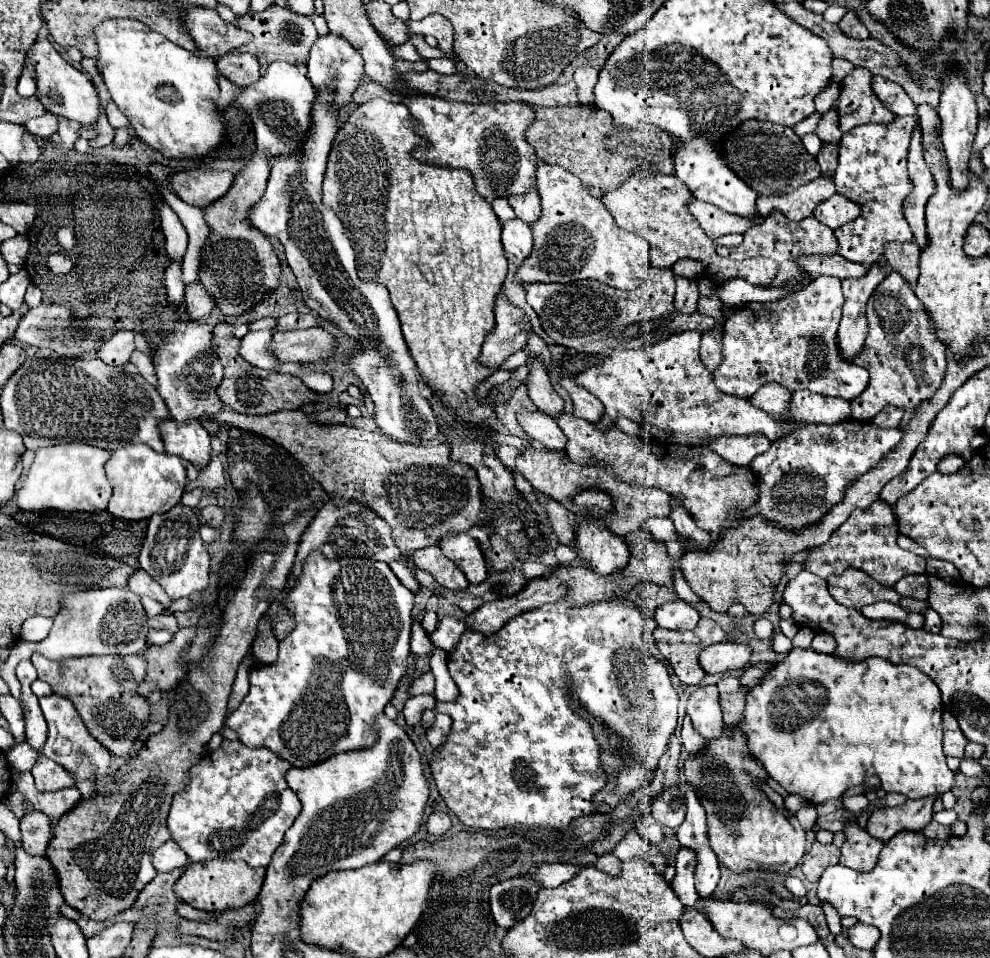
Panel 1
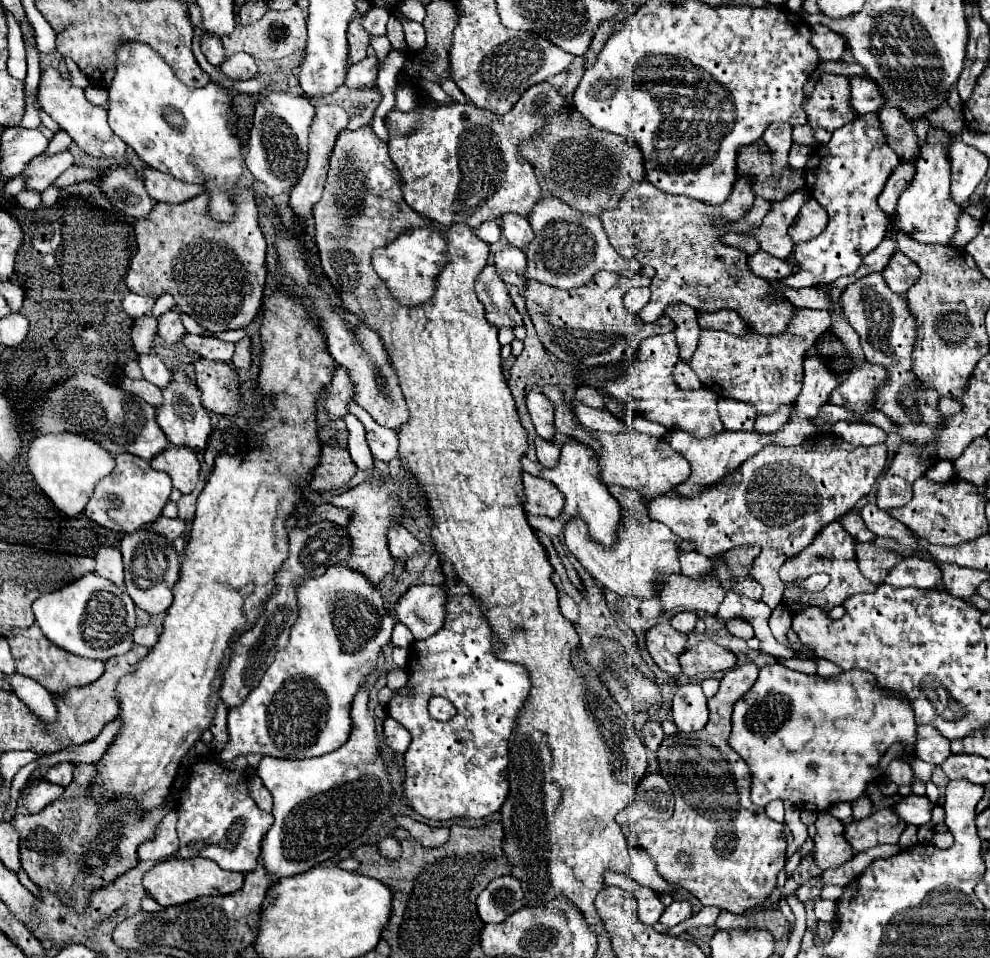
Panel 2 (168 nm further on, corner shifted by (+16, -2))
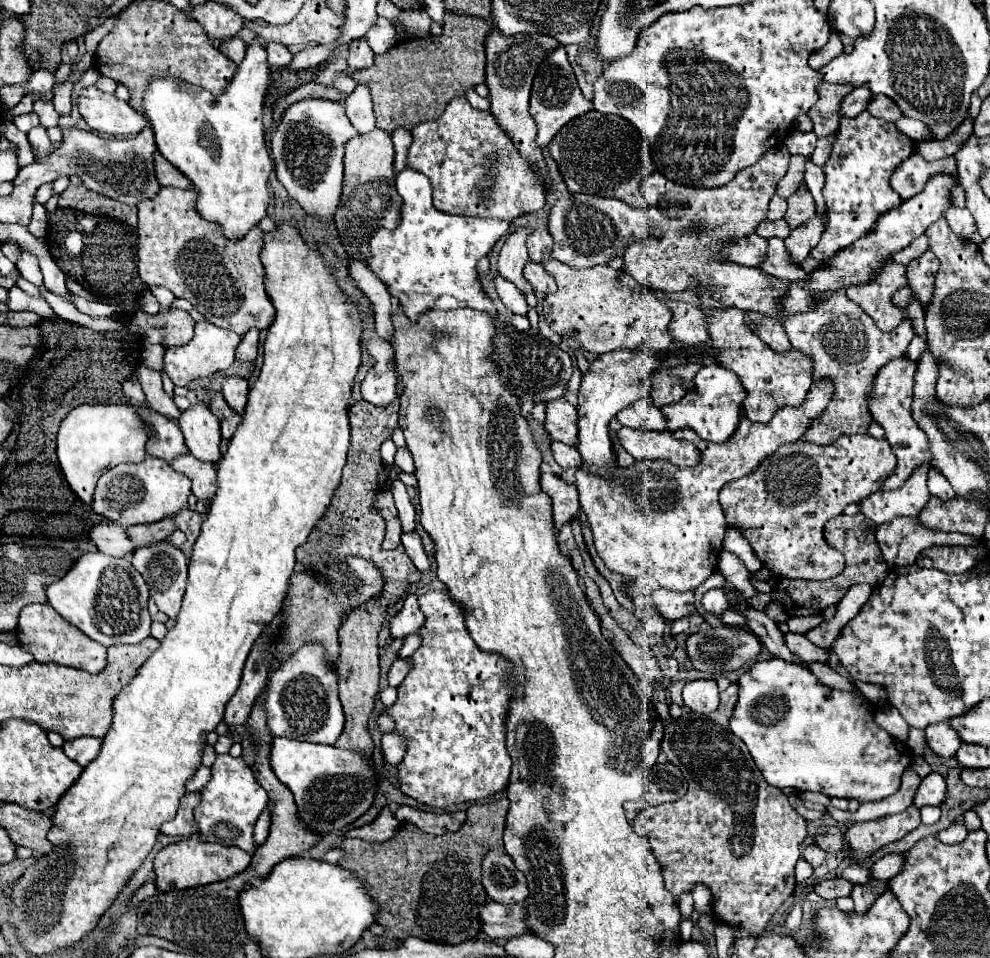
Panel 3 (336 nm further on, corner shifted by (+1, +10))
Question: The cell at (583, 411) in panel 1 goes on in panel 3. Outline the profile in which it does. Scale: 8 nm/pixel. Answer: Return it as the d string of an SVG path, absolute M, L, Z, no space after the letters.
M643 397L625 409L617 413L617 419L625 427L633 429L643 429L643 431L665 431L665 417L663 413L653 405L651 397Z

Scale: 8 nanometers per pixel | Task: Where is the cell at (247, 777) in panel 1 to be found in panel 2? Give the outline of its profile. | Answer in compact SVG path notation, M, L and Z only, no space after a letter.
M210 753L192 767L188 787L176 799L180 837L178 857L206 857L222 869L238 873L256 869L262 839L274 821L274 817L258 809L248 795L248 773L256 771L260 759L262 755L246 755L226 763L216 753Z

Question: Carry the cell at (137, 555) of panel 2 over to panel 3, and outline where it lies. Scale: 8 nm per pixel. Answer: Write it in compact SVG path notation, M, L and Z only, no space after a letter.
M159 541L155 545L139 547L133 553L131 563L147 581L151 599L157 603L159 611L163 611L167 617L175 619L179 613L181 601L183 601L183 595L185 595L185 585L187 585L187 557L181 553L181 549L171 545L169 541Z

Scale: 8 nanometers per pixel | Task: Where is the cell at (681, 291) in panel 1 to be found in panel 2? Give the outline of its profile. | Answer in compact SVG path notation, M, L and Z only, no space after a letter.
M668 305L668 309L664 309L664 315L668 315L676 323L674 335L679 346L679 356L682 361L690 361L700 336L696 313L692 313L692 309L688 309L686 305Z

